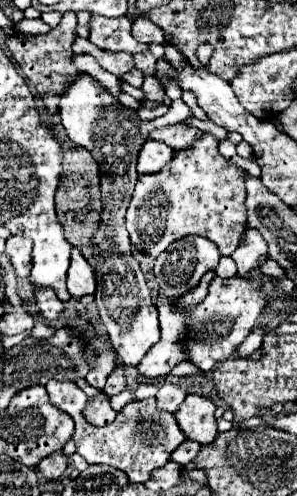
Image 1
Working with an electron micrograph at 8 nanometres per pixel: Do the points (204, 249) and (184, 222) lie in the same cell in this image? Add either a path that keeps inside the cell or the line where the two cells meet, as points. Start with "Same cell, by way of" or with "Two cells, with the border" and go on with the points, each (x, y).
Two cells, with the border (154, 258), (157, 258), (165, 251), (171, 243), (187, 235), (200, 235), (210, 239), (213, 243), (217, 244), (222, 256)

